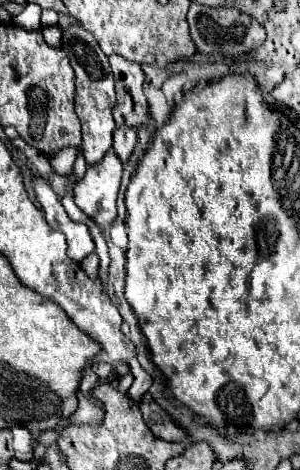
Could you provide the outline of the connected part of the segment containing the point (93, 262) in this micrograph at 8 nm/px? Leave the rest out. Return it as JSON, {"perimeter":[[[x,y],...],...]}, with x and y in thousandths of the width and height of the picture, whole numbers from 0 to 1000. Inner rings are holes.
{"perimeter":[[[317,536],[290,545],[267,564],[297,591],[317,594],[323,589],[330,572],[330,551]]]}

